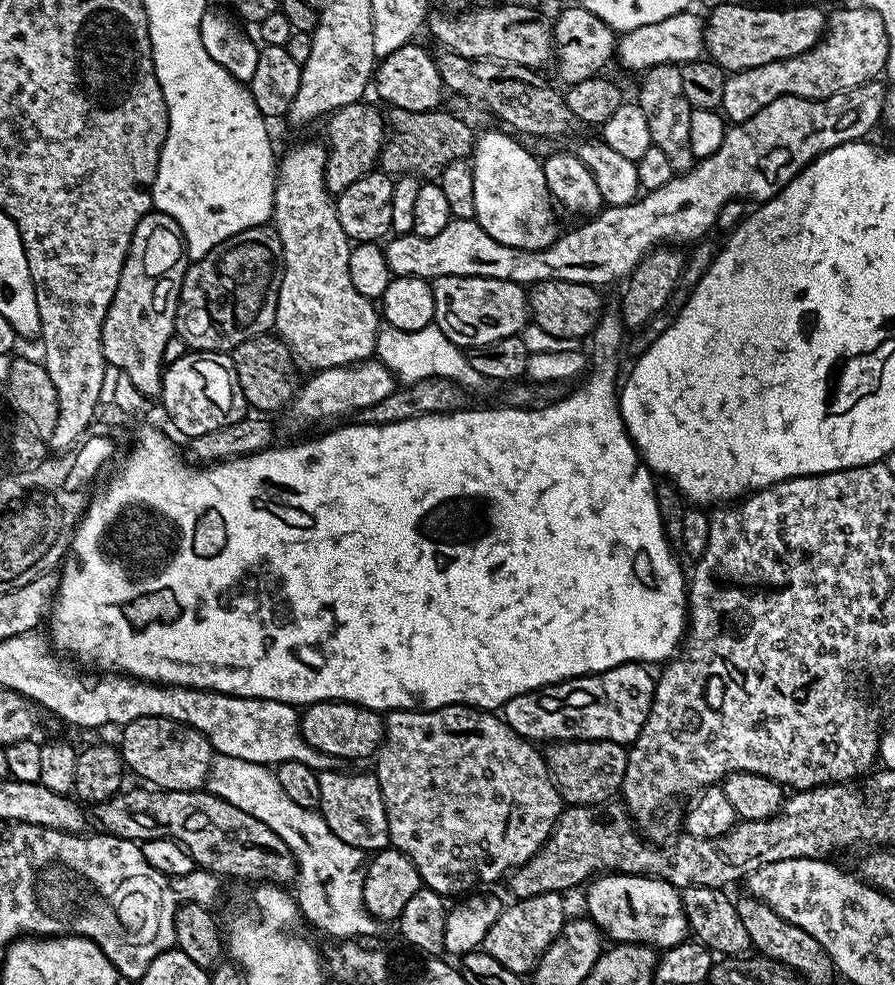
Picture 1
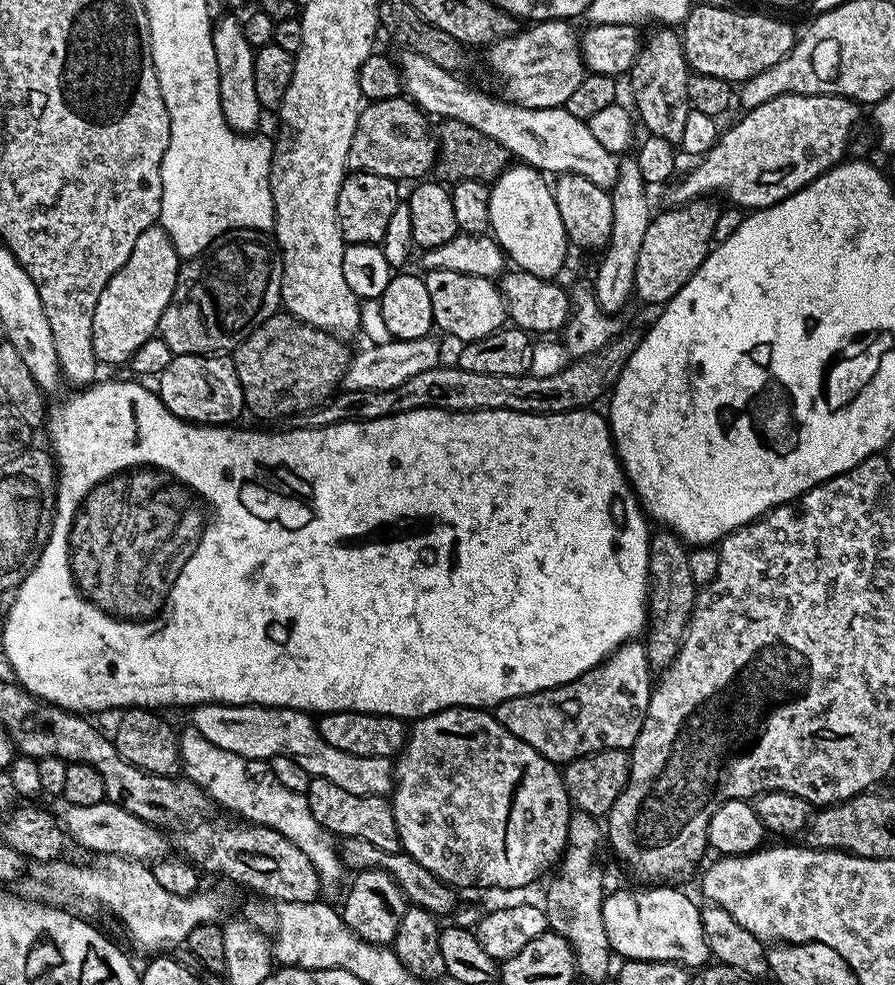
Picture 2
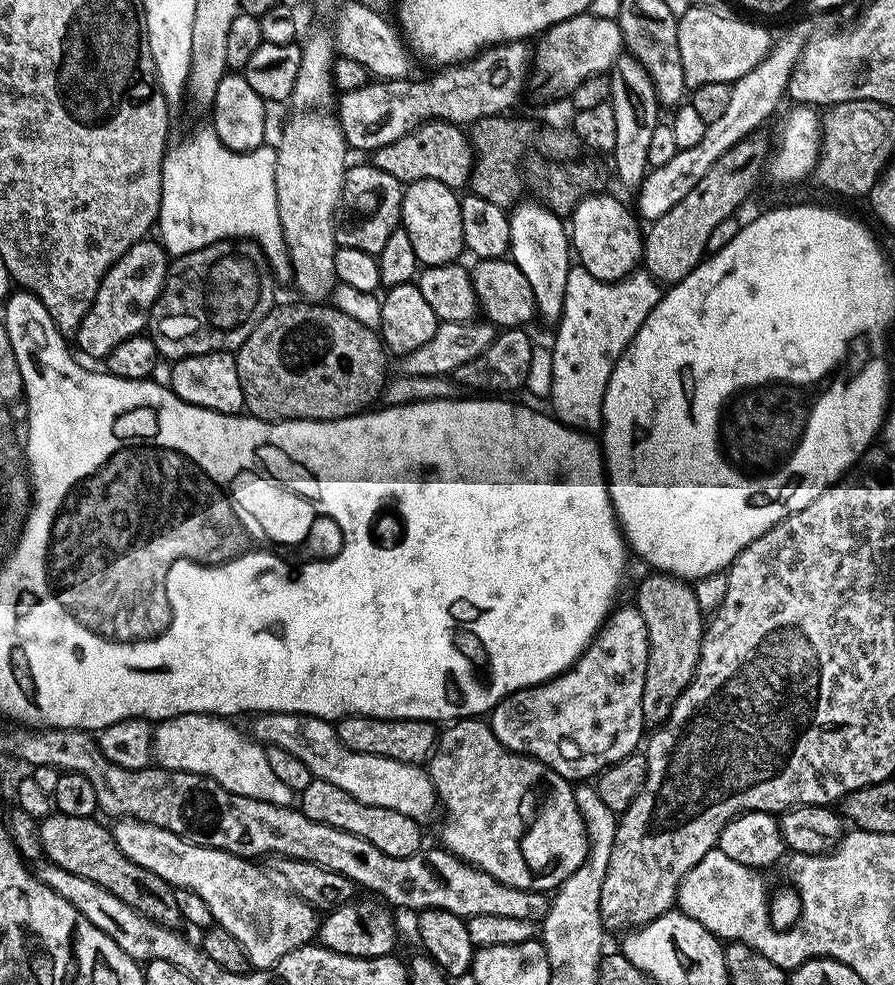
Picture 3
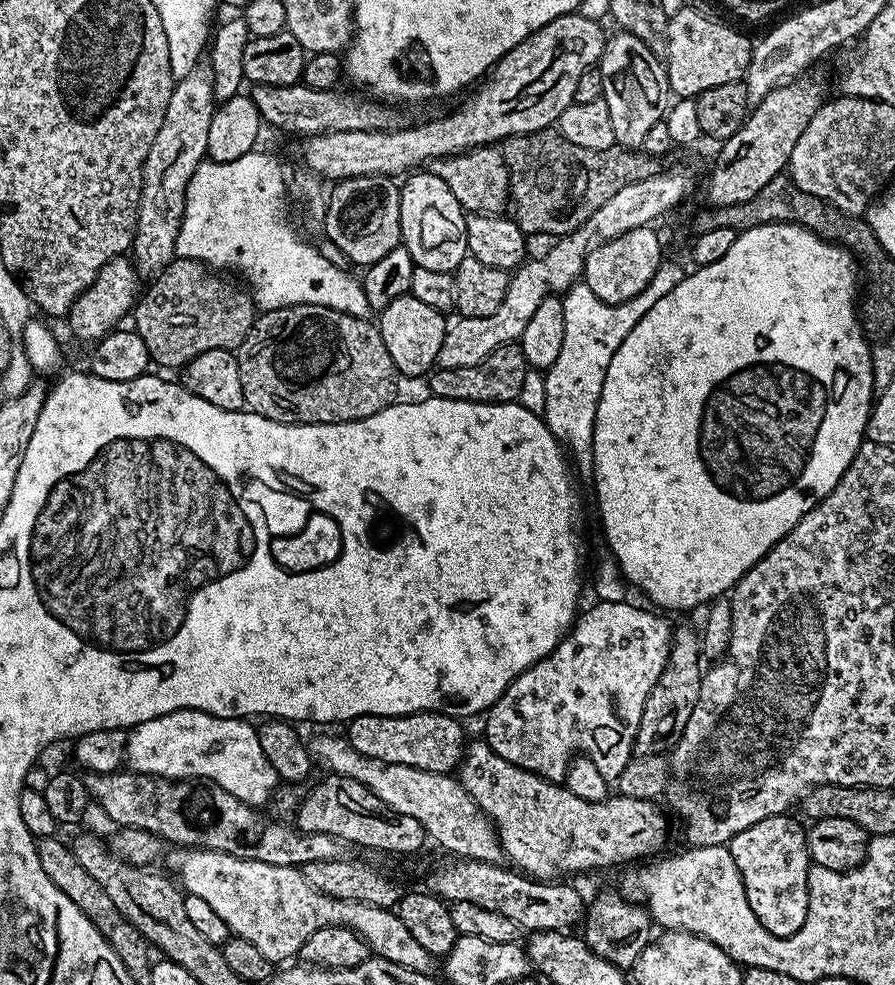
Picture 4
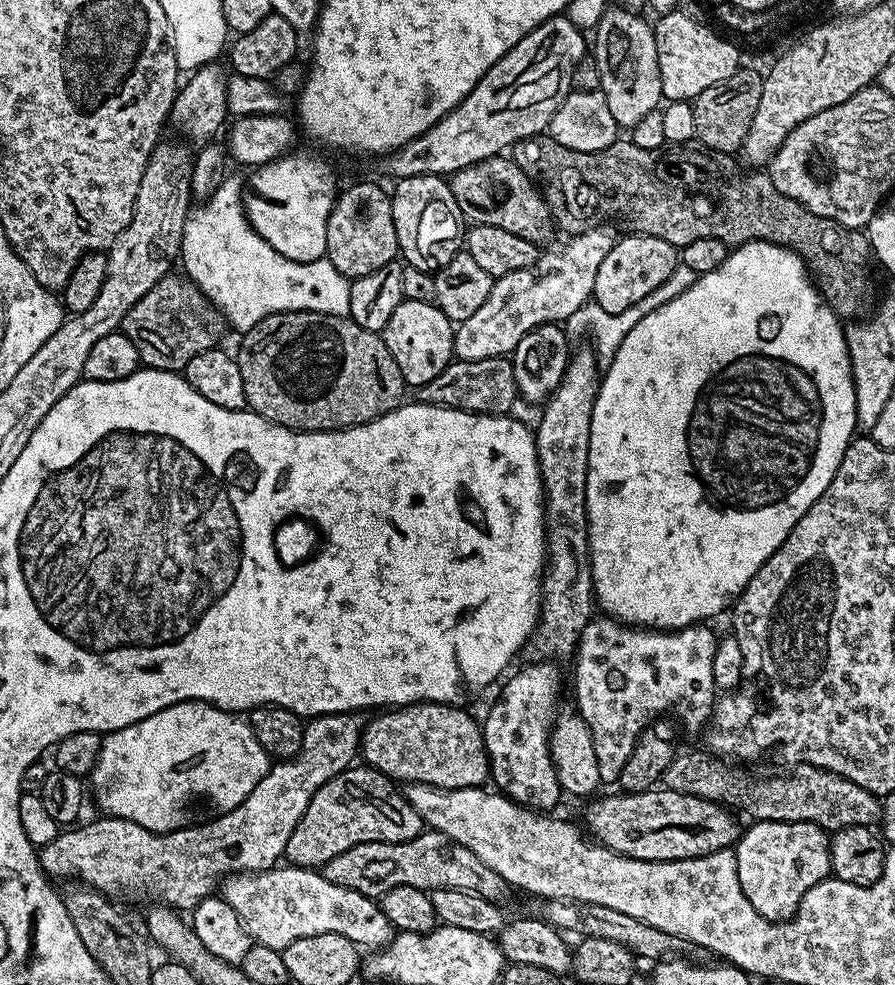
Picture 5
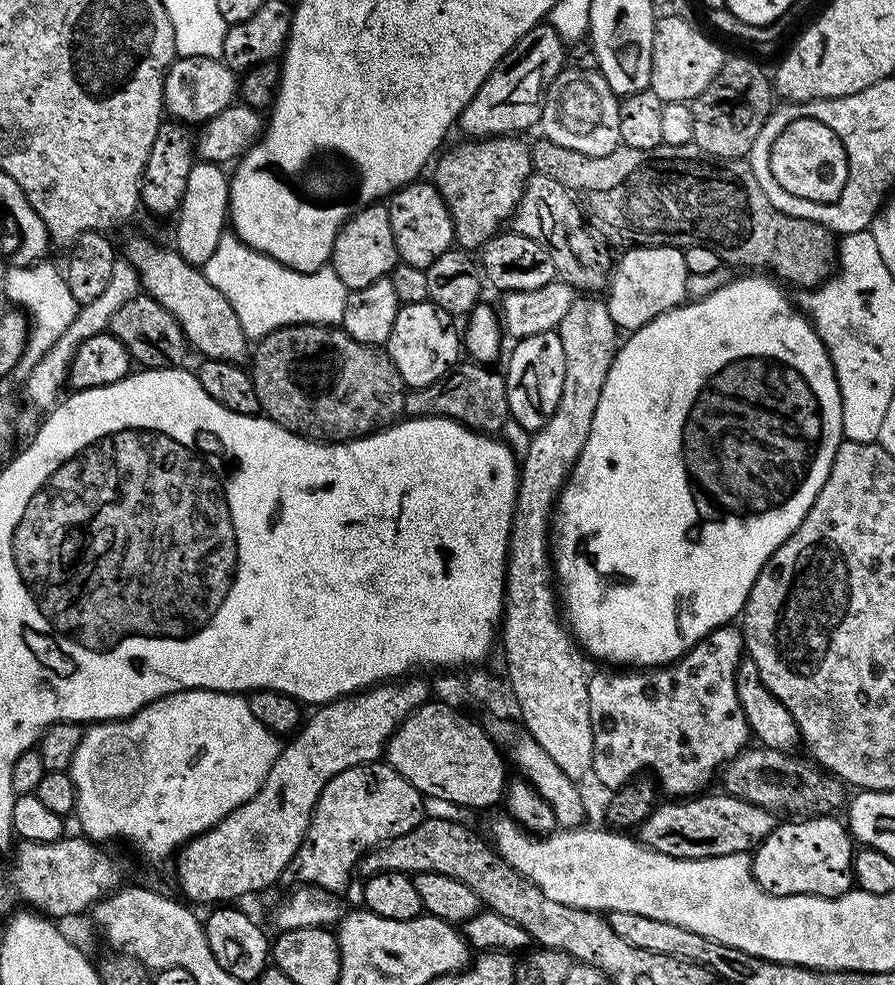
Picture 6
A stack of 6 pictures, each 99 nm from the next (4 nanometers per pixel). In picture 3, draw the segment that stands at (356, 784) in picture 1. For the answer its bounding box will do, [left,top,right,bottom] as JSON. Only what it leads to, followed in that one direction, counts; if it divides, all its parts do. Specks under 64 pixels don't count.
[298,778,421,858]

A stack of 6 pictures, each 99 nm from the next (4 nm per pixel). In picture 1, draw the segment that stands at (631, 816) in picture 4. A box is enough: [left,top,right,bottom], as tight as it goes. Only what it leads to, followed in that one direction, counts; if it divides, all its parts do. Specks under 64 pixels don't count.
[374,704,562,898]

